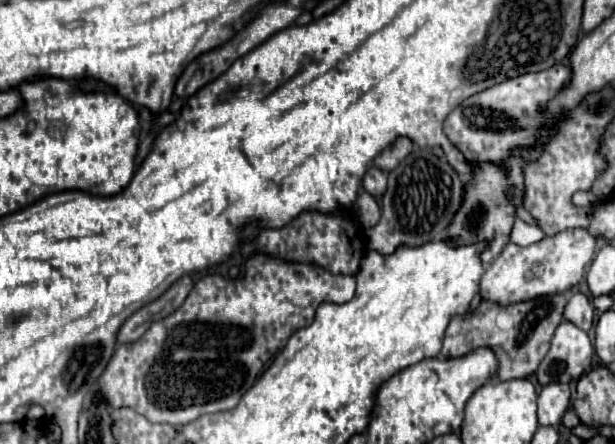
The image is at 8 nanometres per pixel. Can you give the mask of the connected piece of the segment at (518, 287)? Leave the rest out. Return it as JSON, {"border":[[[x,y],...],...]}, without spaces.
{"border":[[[567,228],[525,248],[509,242],[483,274],[481,298],[495,304],[513,304],[519,300],[533,300],[535,296],[563,294],[583,280],[585,266],[593,260],[595,248],[597,236],[585,228]]]}

